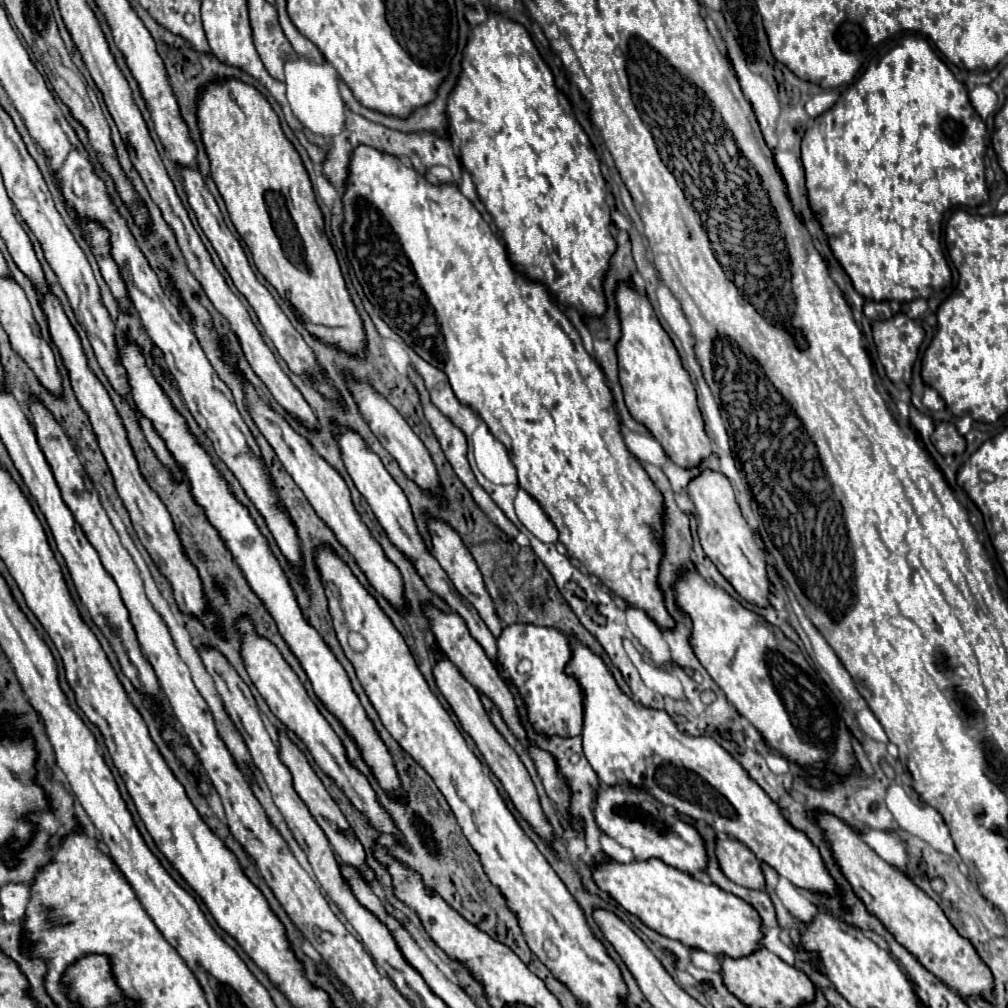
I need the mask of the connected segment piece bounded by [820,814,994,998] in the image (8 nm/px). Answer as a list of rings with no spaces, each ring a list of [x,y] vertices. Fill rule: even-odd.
[[[824,814],[824,818],[820,818],[820,826],[824,826],[824,834],[828,834],[828,846],[832,846],[832,856],[836,858],[842,876],[852,886],[854,894],[864,902],[866,910],[884,924],[898,944],[902,944],[926,970],[938,976],[962,998],[980,996],[982,992],[992,990],[994,984],[988,966],[980,960],[970,940],[962,938],[954,930],[940,906],[926,892],[922,892],[892,864],[882,860],[850,826],[844,826],[840,818]]]

